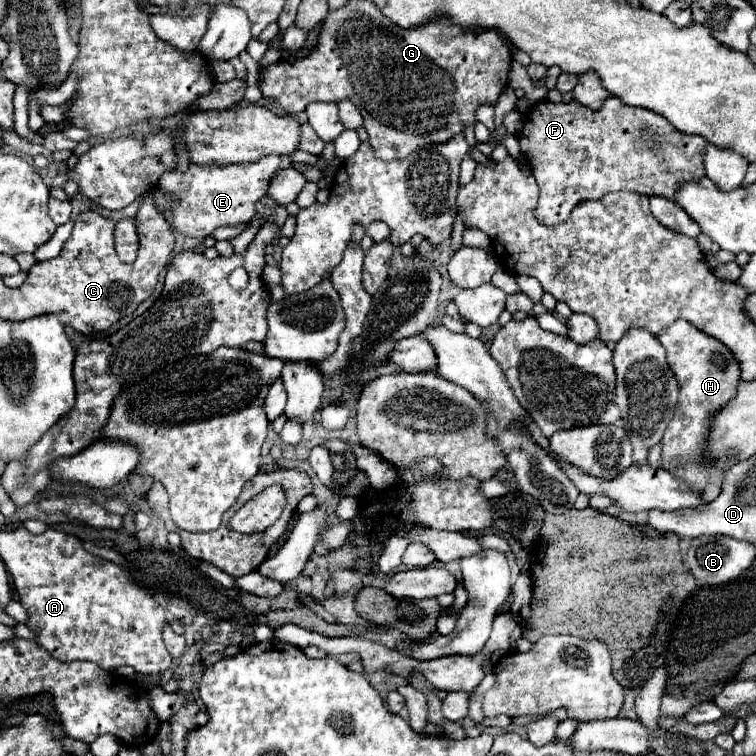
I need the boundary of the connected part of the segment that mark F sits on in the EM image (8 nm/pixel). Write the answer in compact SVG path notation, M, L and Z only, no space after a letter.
M608 97L600 111L592 111L576 99L568 103L540 101L528 113L524 127L518 133L518 143L540 187L540 199L536 207L538 221L548 227L564 223L570 217L572 207L600 199L610 191L638 191L644 195L660 195L672 199L678 183L686 183L704 175L702 157L708 145L704 137L686 135L658 113L624 105L618 97Z

